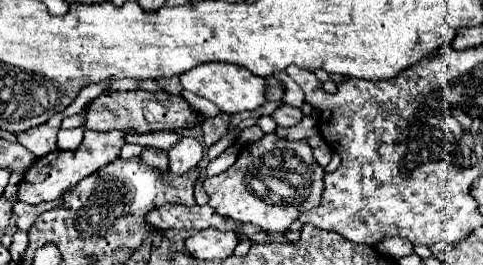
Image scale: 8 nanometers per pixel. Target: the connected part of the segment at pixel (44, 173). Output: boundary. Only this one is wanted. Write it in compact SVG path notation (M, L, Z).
M85 131L85 139L75 151L53 151L33 163L33 167L25 173L23 181L19 183L19 201L25 203L43 203L43 201L53 201L65 191L73 189L81 179L93 175L97 169L105 167L109 161L119 157L121 147L125 145L125 133L121 131L109 131L109 133L93 133Z

